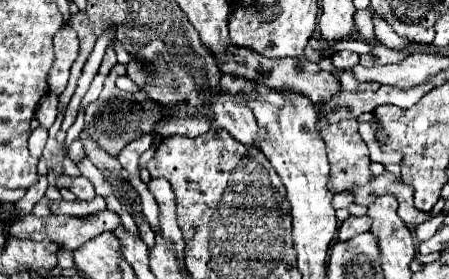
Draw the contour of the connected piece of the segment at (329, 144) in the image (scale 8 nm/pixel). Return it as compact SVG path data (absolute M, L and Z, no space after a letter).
M324 114L318 116L316 128L326 144L326 154L328 154L328 162L330 162L330 182L328 188L332 194L340 194L346 190L352 190L356 186L364 186L366 182L370 182L374 178L374 174L370 172L370 156L368 156L368 148L364 144L364 140L358 134L358 122L356 120L342 120L338 124L330 124L326 120Z

